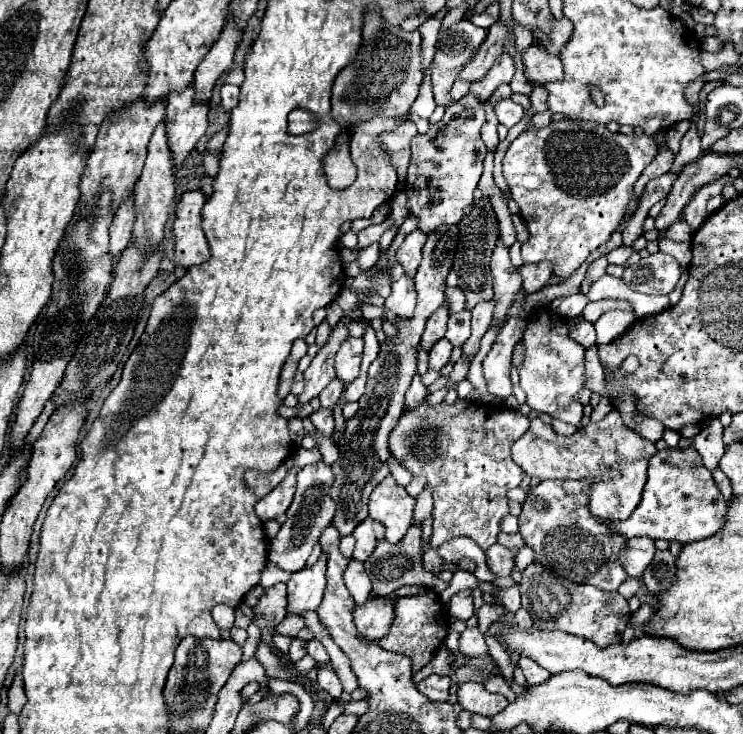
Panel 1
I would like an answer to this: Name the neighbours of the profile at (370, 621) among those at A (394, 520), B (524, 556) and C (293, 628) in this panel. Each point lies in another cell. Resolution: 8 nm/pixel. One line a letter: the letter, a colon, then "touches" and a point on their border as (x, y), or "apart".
A: apart
B: apart
C: apart

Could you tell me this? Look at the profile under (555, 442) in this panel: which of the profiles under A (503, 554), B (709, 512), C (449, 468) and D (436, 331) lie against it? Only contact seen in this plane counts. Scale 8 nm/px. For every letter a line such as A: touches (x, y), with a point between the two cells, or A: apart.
A: apart
B: touches (641, 494)
C: touches (511, 448)
D: apart

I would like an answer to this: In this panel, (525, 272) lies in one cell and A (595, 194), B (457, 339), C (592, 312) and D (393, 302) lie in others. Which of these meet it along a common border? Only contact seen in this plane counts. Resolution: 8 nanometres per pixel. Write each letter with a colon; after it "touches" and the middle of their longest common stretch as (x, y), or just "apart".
A: touches (541, 262)
B: apart
C: apart
D: apart

